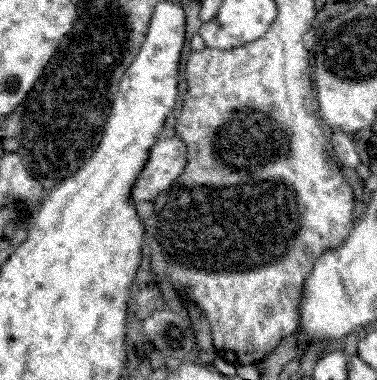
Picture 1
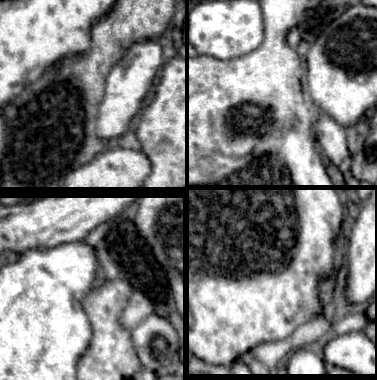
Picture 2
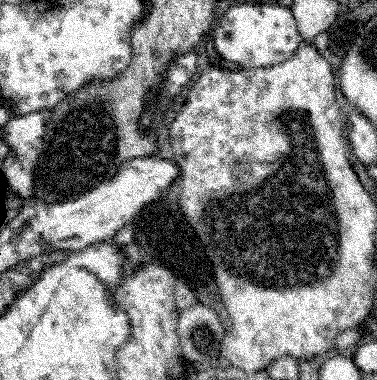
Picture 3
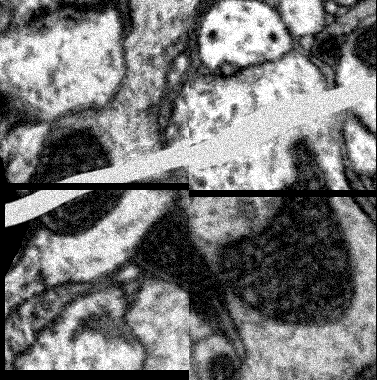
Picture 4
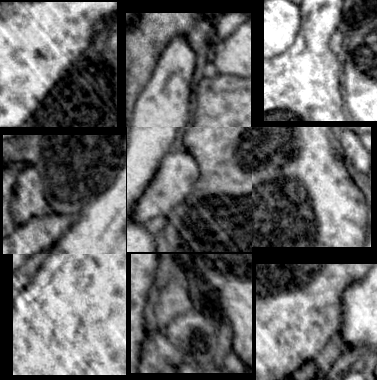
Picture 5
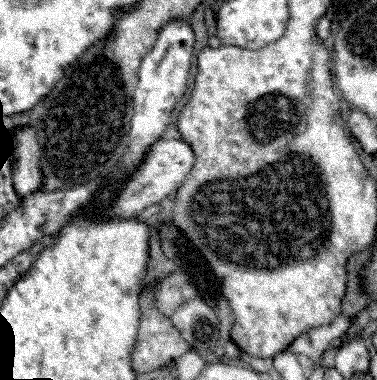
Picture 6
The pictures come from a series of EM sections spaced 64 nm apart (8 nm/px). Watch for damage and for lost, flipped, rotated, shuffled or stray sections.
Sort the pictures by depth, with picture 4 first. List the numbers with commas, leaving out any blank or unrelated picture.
4, 3, 2, 6, 5, 1

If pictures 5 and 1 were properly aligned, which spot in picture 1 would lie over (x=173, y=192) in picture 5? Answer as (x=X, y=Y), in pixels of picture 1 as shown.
(x=155, y=180)

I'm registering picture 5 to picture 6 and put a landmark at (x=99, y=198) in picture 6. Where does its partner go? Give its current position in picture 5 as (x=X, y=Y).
(x=97, y=222)

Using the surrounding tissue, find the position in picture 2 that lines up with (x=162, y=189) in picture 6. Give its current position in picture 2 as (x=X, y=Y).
(x=122, y=206)

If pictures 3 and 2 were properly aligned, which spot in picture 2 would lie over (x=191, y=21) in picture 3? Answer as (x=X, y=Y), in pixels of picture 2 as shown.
(x=155, y=16)

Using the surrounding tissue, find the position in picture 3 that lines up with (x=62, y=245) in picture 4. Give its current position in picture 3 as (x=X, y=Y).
(x=48, y=215)

